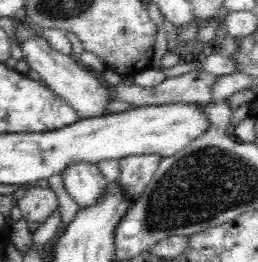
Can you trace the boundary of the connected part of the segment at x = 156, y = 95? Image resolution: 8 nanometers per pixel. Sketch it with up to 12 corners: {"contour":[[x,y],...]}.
{"contour":[[187,72],[157,88],[112,87],[135,107],[213,101],[219,76]]}

